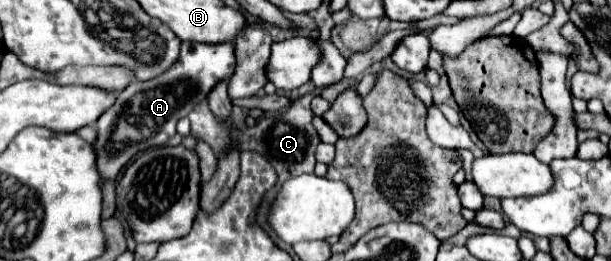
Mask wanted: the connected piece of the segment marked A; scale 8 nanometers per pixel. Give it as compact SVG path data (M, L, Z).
M183 41L179 61L173 65L173 69L145 83L143 81L129 83L119 93L115 105L107 109L97 121L99 139L95 143L95 153L97 169L103 181L109 179L115 181L123 165L133 155L151 147L153 137L157 137L157 147L163 147L175 135L177 121L181 117L187 117L195 105L205 101L217 83L227 81L233 75L233 69L235 69L235 45L231 41L229 45L201 45Z

